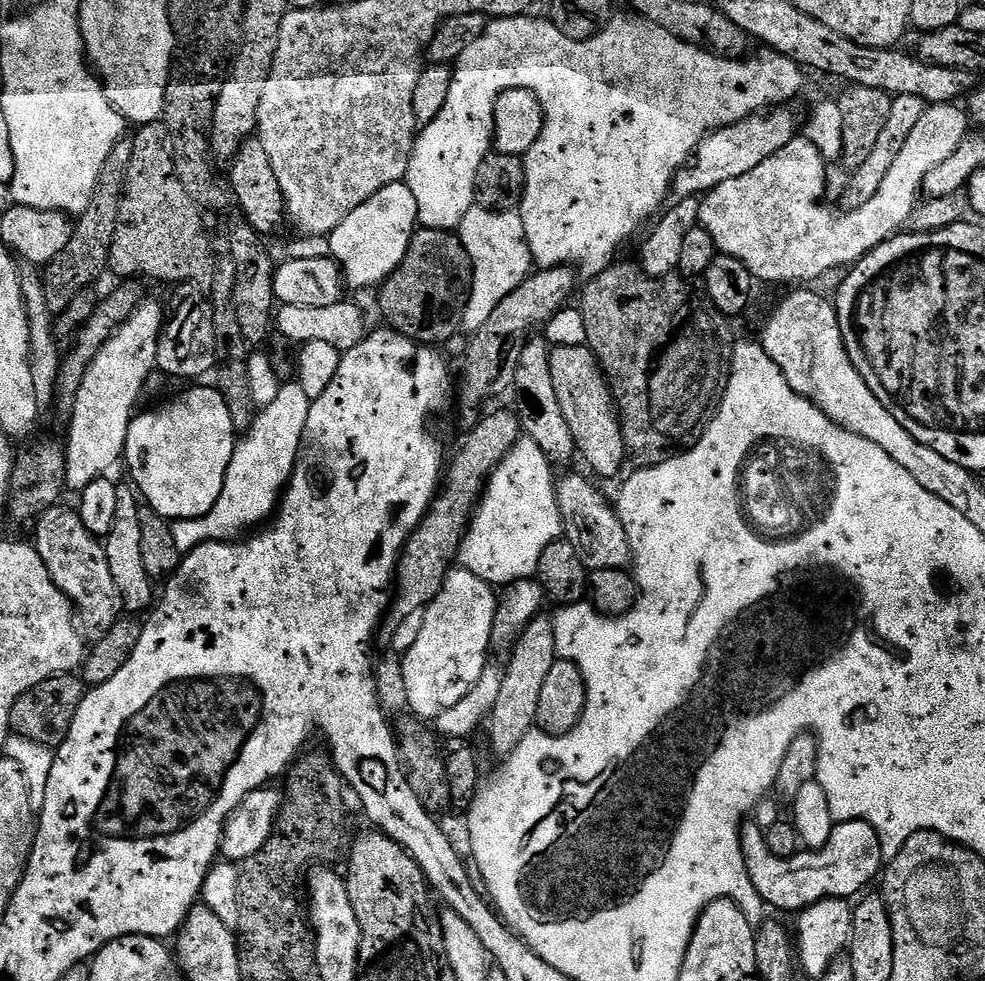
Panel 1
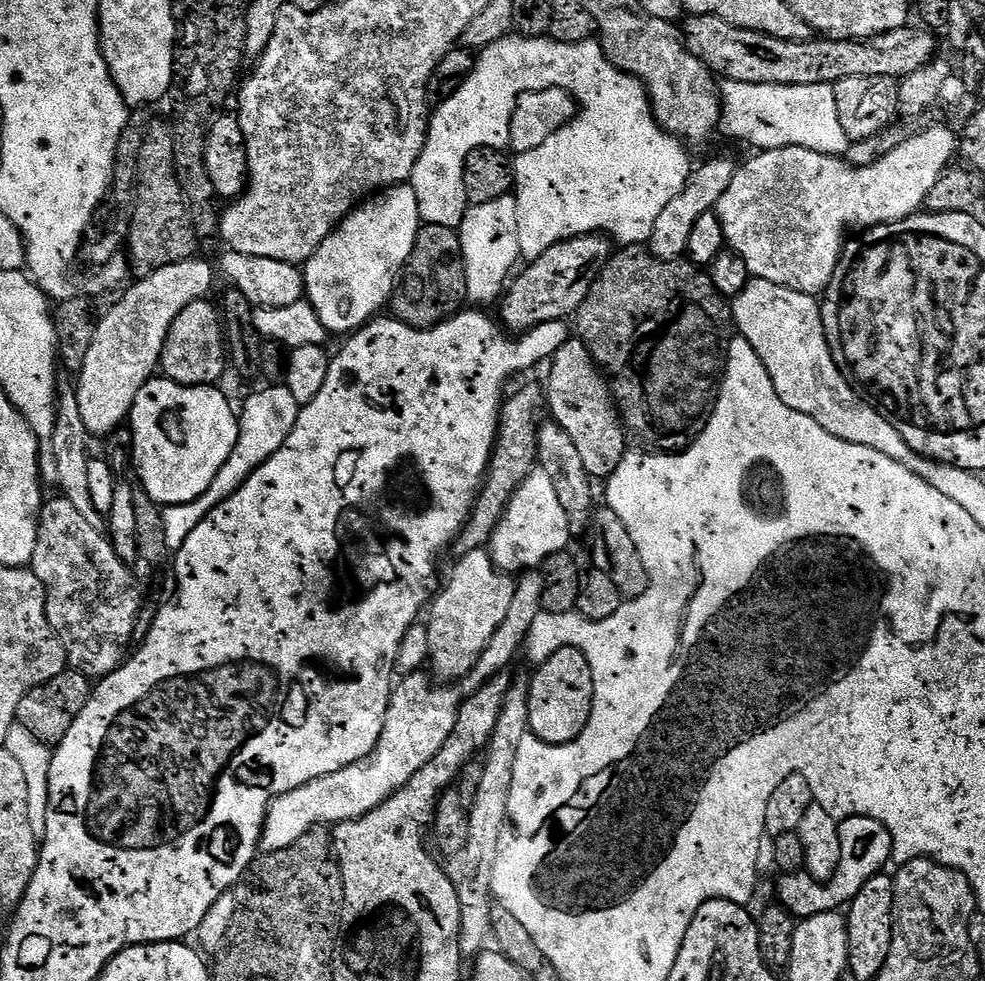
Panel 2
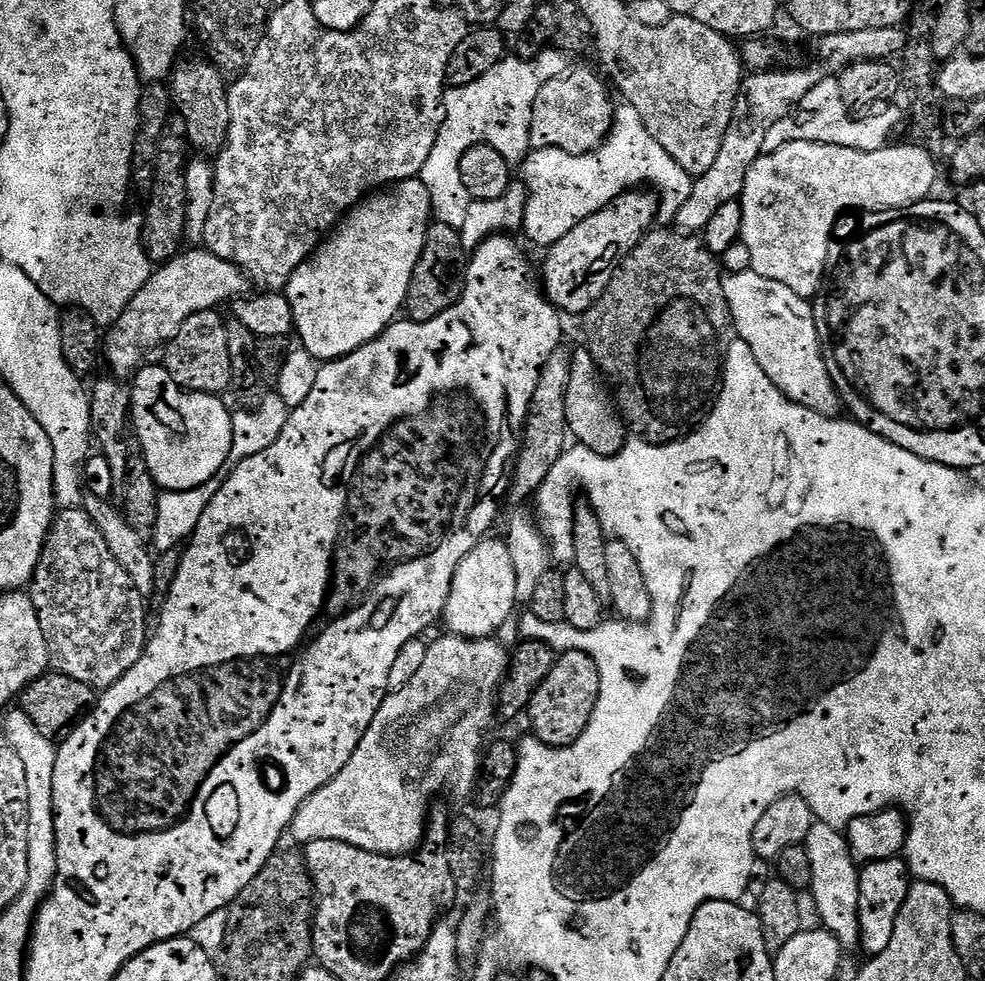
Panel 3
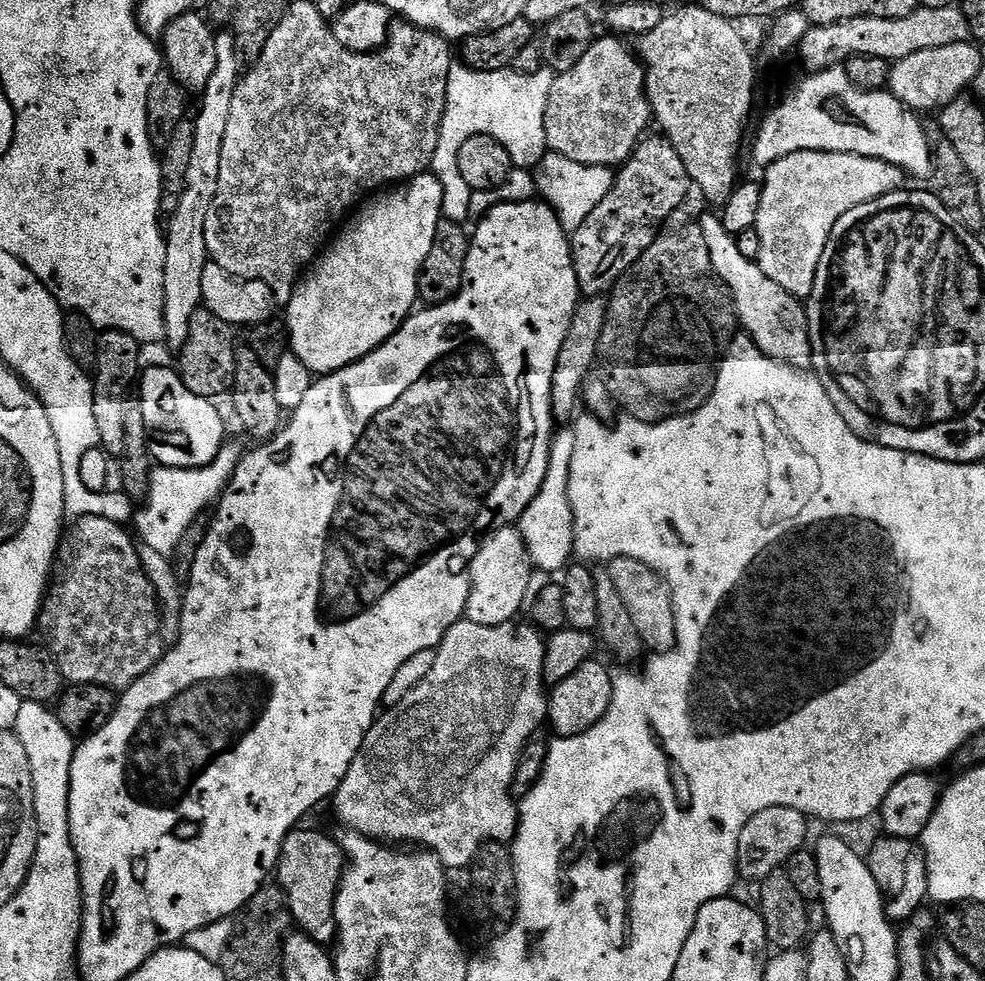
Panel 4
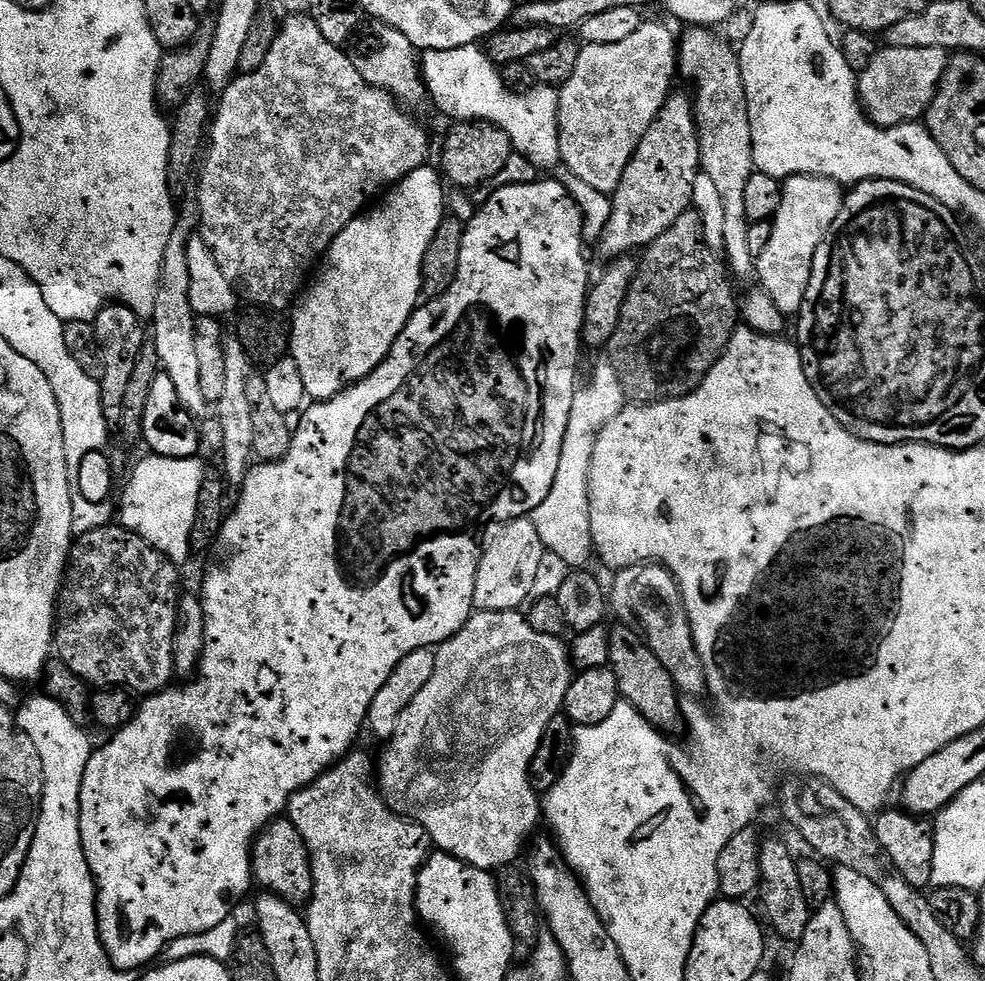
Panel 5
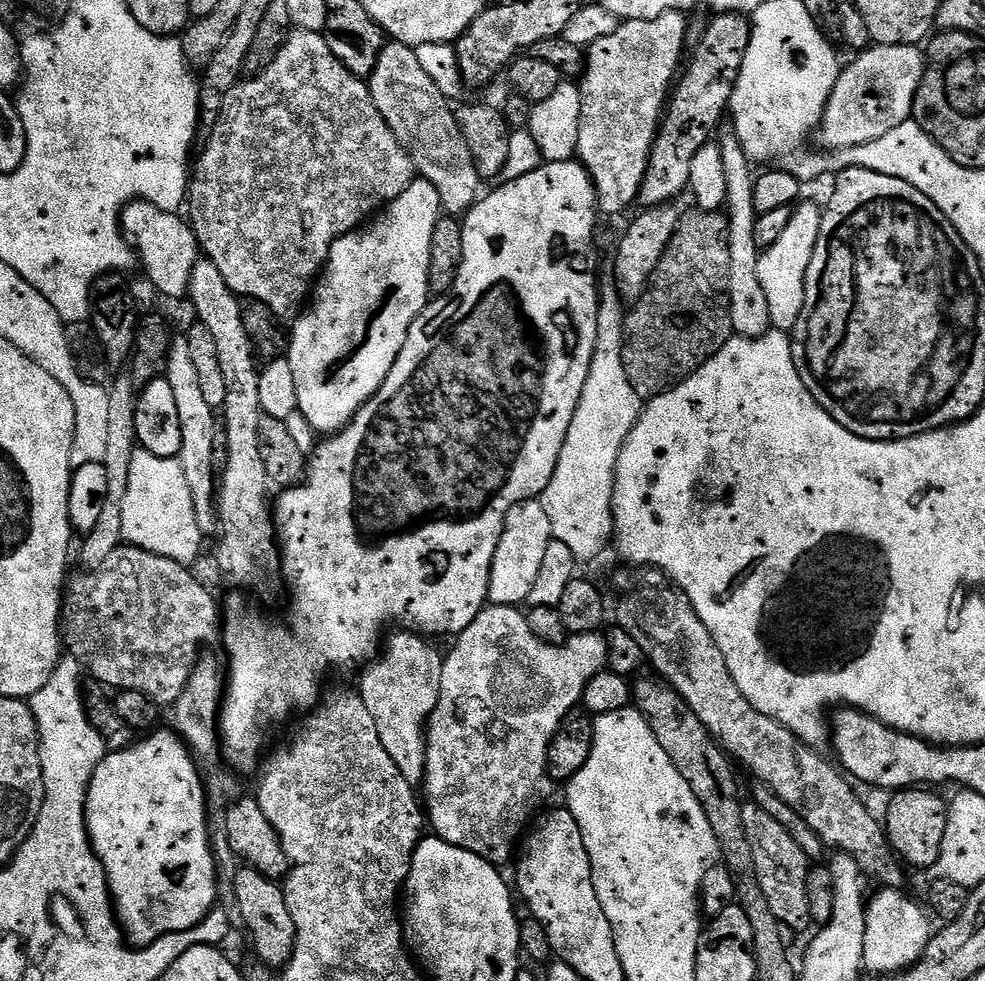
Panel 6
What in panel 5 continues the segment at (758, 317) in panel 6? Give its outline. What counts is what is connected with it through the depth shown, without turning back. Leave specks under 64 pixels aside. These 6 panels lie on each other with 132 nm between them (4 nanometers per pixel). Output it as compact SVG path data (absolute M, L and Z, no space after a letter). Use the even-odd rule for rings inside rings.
M692 26L685 36L678 40L678 72L681 77L696 80L694 103L696 105L696 129L700 135L700 166L704 173L714 178L718 186L718 194L722 194L722 206L726 206L726 218L722 222L724 235L723 255L727 267L737 281L753 279L756 276L757 257L750 254L750 221L746 218L746 188L754 171L754 150L750 134L750 114L746 102L746 86L742 82L742 66L735 47L731 48L720 36L715 36L708 26Z

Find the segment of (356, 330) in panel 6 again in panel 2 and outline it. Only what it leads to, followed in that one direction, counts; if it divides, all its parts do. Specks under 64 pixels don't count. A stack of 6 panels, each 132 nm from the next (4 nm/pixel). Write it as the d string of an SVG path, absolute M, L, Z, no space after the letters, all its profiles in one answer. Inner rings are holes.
M405 182L377 191L371 198L363 201L362 206L349 212L343 222L322 242L322 246L318 246L316 253L302 268L304 291L308 303L314 306L318 318L322 318L322 326L326 326L329 334L351 334L357 328L363 328L379 313L376 311L383 304L385 307L391 301L396 281L414 250L414 242L421 227L418 198L411 183Z

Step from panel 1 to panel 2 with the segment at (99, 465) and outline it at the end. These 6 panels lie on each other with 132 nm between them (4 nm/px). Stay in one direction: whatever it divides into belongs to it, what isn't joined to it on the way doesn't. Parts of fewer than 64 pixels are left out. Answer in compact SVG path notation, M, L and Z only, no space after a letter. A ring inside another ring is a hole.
M201 258L183 260L170 266L162 266L162 270L151 272L148 276L137 279L136 285L109 310L99 317L99 324L94 334L94 343L86 355L85 365L78 373L80 382L75 385L78 406L81 408L82 422L85 423L89 437L103 436L108 438L120 428L132 415L134 398L138 398L138 390L153 379L160 363L160 355L166 342L166 334L170 334L170 326L174 326L174 318L190 306L190 302L205 299L212 288L212 268Z

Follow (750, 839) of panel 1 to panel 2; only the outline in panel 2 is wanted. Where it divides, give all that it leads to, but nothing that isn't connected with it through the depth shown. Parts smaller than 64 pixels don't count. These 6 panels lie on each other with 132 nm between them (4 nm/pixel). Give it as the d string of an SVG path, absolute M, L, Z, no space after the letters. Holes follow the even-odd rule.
M845 816L839 821L841 838L841 861L837 866L831 880L821 882L809 876L806 871L790 872L781 875L776 884L776 896L782 907L791 912L793 917L803 918L834 912L851 904L852 899L866 886L870 878L881 875L884 868L894 856L894 841L890 838L890 830L882 826L874 818L862 818L861 816Z

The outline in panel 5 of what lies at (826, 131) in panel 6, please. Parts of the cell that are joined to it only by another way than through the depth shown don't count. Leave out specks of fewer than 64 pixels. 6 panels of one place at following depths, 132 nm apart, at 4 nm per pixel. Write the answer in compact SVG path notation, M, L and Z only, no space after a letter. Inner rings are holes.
M881 47L876 57L859 73L860 103L869 120L880 128L919 121L932 104L950 56L940 48Z

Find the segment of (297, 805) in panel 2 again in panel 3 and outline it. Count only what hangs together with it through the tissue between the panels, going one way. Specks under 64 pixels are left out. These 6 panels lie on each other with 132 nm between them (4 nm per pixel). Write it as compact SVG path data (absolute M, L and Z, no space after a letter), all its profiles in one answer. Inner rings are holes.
M444 634L441 640L436 640L428 644L426 650L426 659L423 665L419 667L418 674L407 682L397 692L389 691L385 695L384 701L380 703L378 714L374 714L374 722L366 730L358 750L350 758L350 762L338 775L326 786L322 786L313 794L304 805L297 810L292 819L290 836L297 840L300 846L314 842L315 840L341 840L350 846L358 846L367 852L377 852L383 856L402 856L415 853L424 839L424 830L429 811L437 799L436 796L444 787L452 788L452 796L456 800L464 800L473 795L476 790L476 779L480 777L480 759L486 747L484 735L492 728L492 723L498 720L498 697L500 695L500 686L504 683L504 675L508 672L508 662L510 659L509 649L503 648L499 644L499 639L489 638L487 640L467 640L461 636Z

